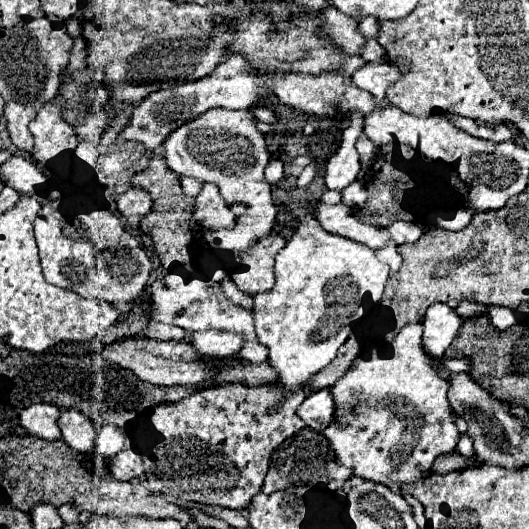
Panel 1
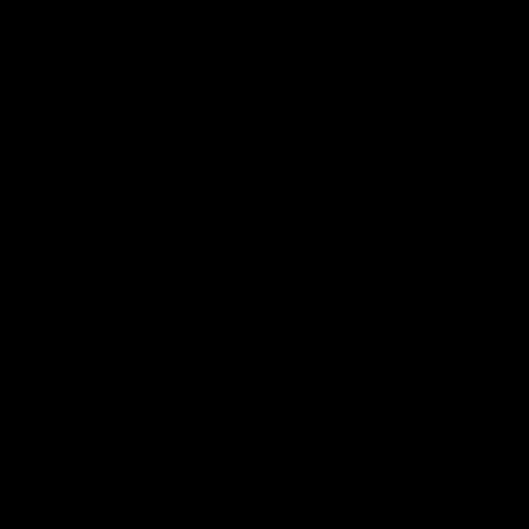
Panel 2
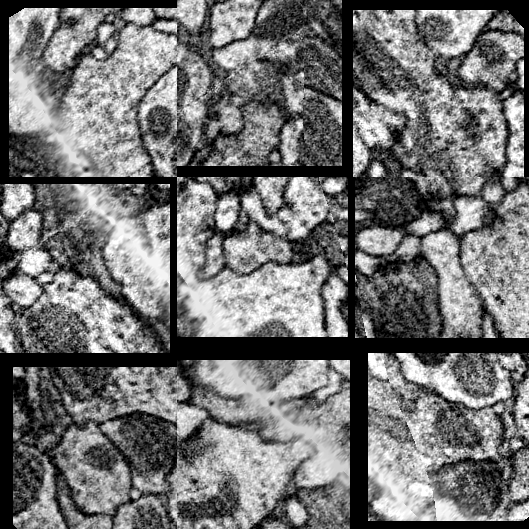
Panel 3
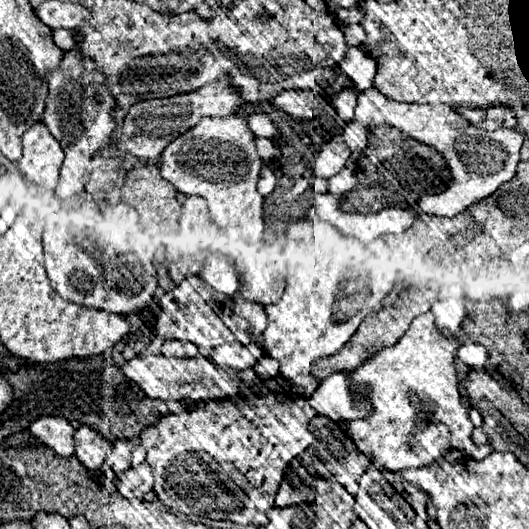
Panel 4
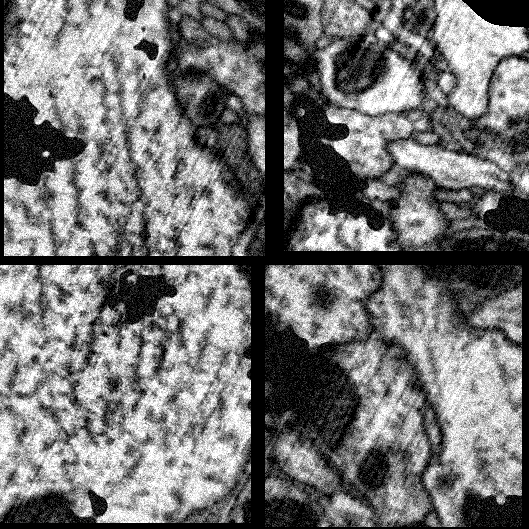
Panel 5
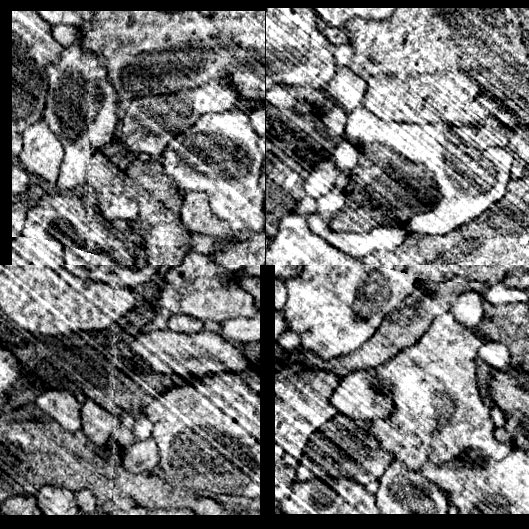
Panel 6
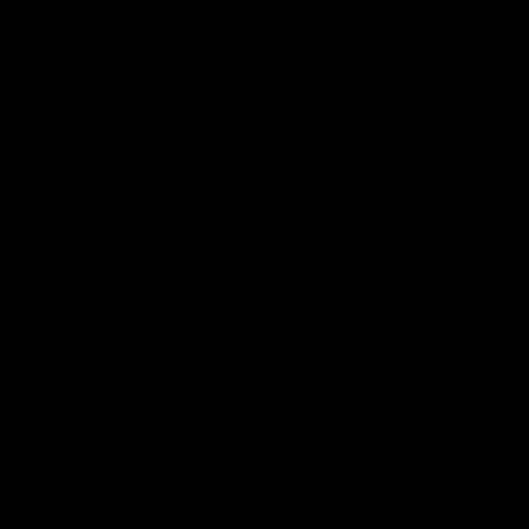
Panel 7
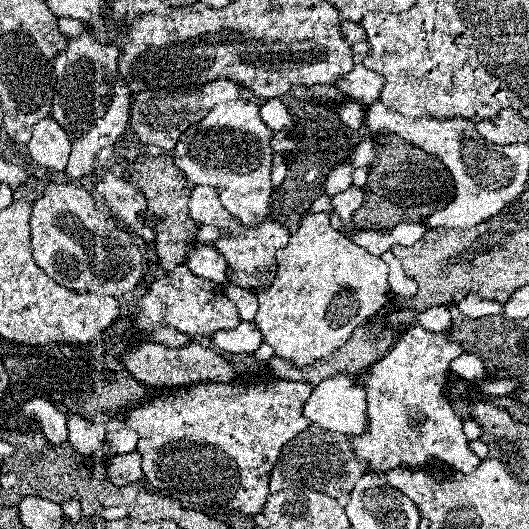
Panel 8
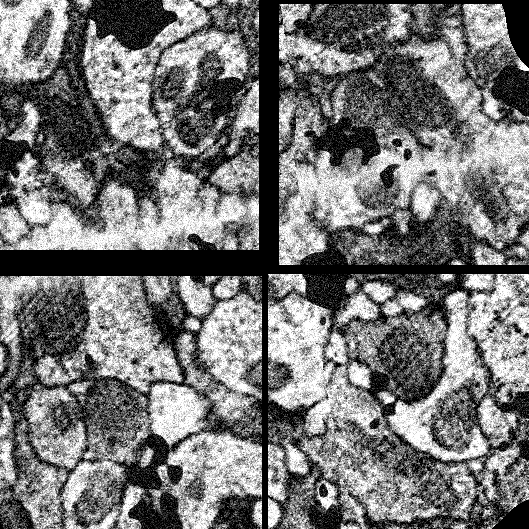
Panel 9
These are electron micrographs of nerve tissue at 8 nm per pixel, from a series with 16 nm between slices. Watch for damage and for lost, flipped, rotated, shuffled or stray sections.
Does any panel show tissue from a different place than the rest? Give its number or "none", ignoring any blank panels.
5

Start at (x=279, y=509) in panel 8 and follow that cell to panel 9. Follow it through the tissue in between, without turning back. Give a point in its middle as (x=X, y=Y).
(x=57, y=434)

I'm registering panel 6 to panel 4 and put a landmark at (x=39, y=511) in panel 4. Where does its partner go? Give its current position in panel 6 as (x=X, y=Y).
(x=44, y=485)

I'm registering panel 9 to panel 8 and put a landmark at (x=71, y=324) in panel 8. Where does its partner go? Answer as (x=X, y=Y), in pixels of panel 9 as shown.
(x=120, y=113)

